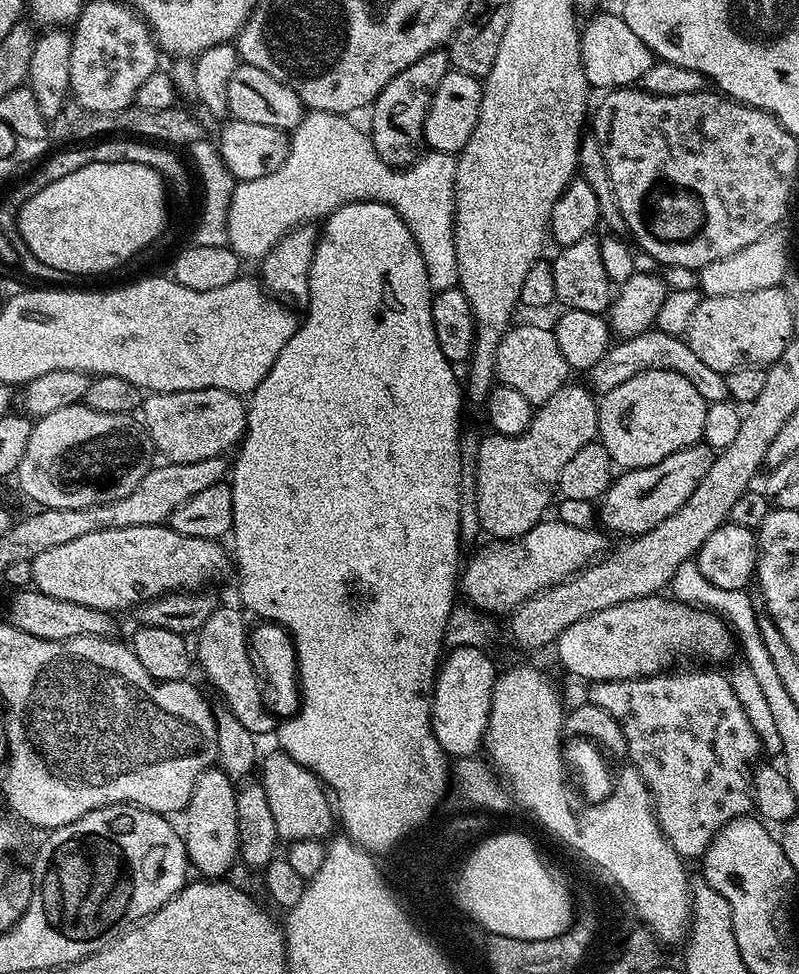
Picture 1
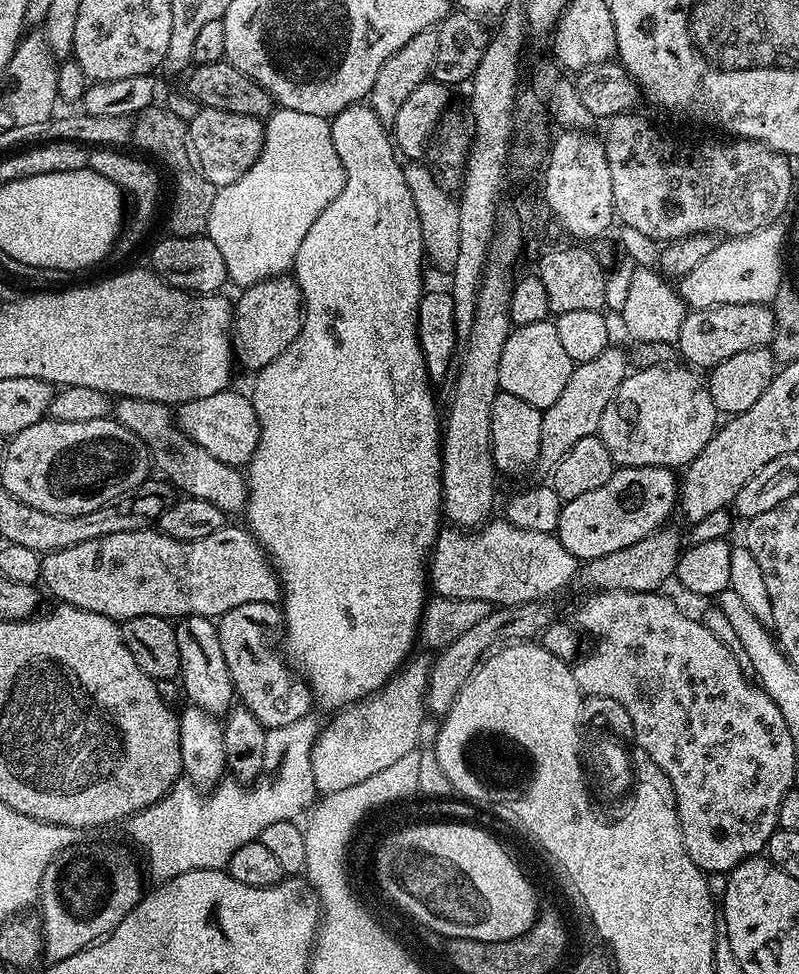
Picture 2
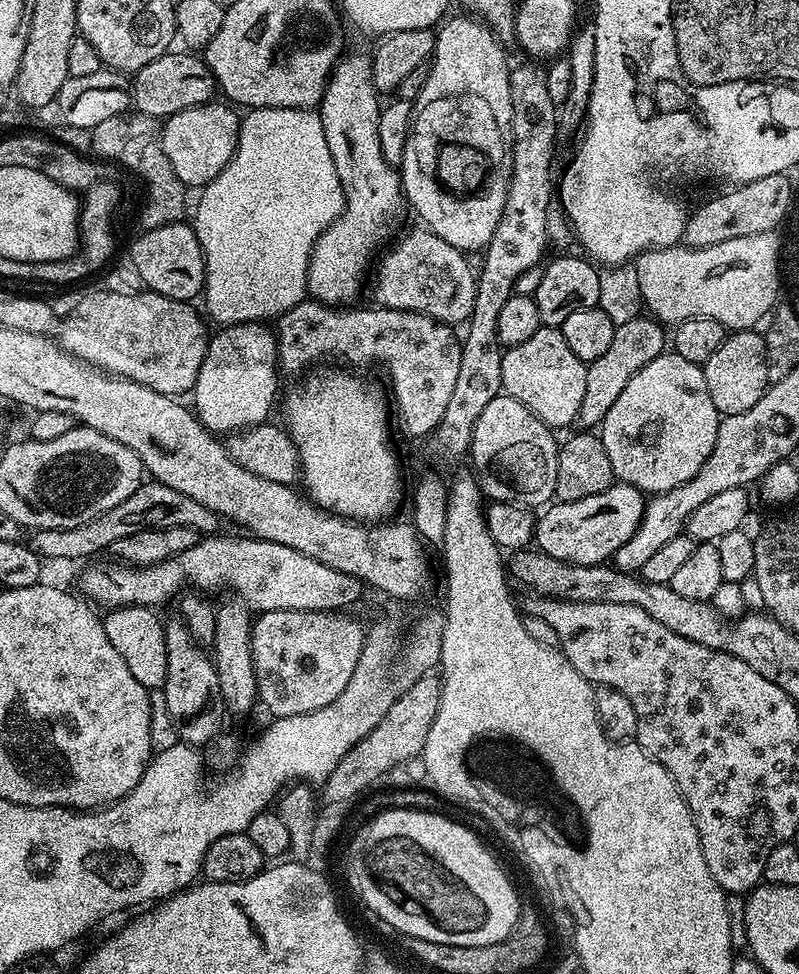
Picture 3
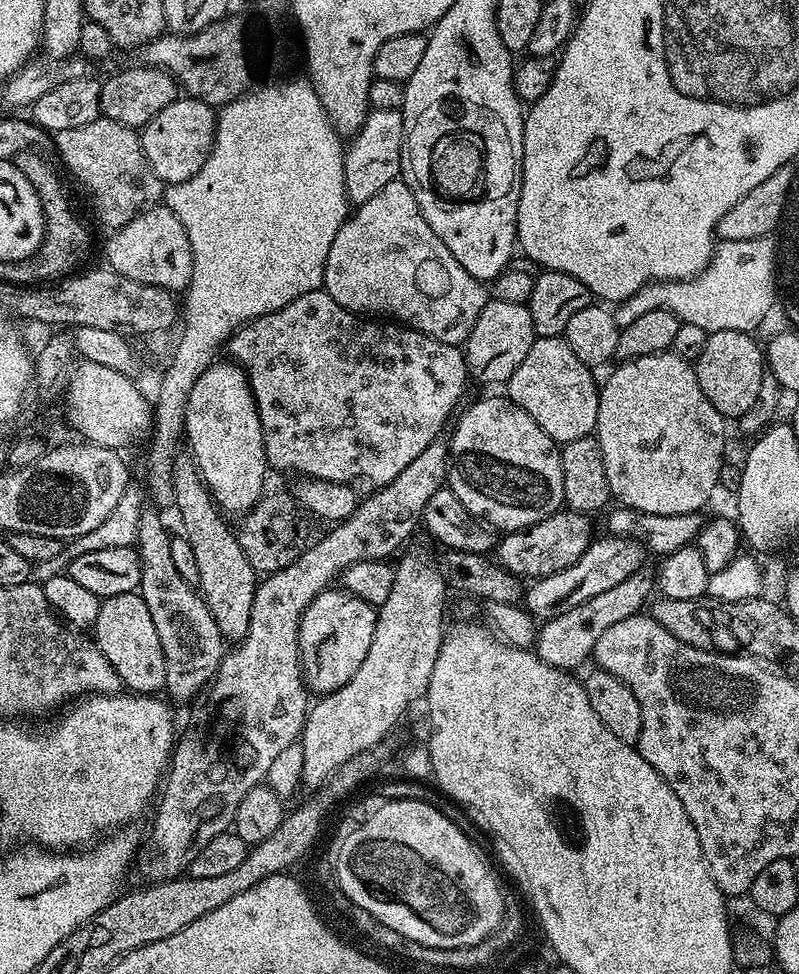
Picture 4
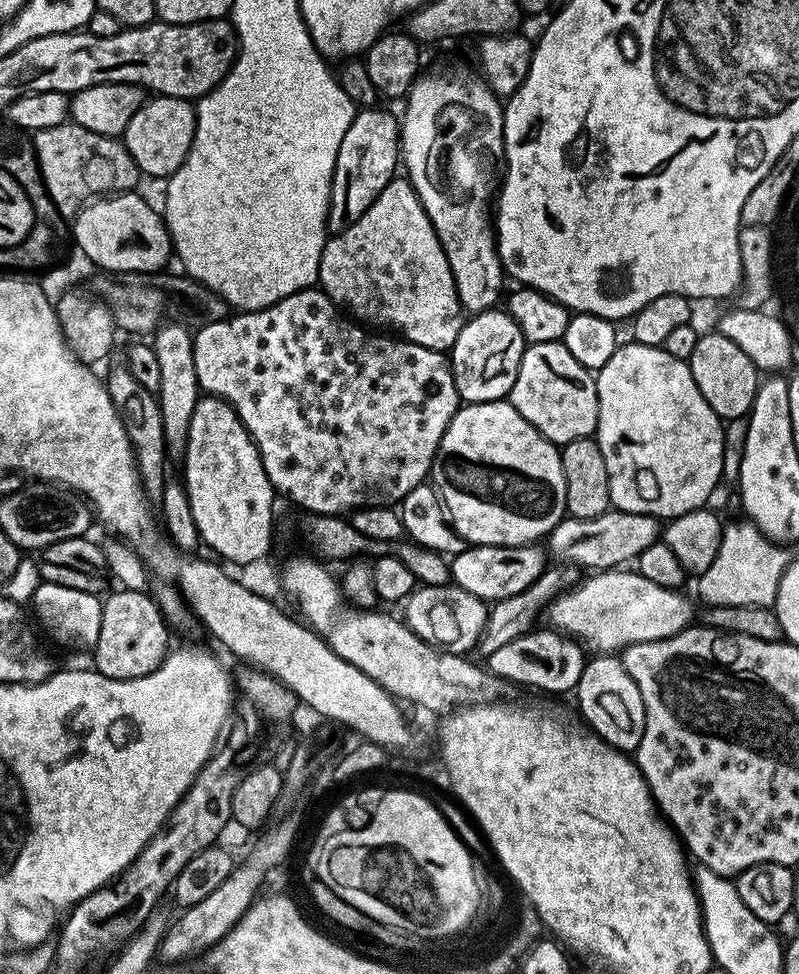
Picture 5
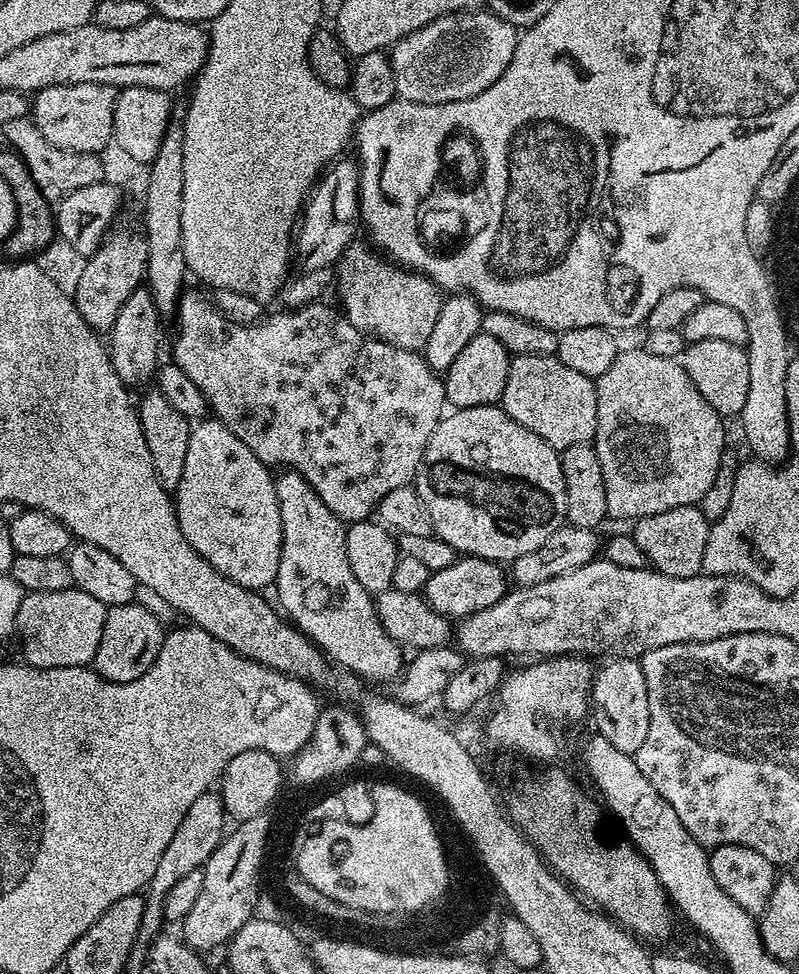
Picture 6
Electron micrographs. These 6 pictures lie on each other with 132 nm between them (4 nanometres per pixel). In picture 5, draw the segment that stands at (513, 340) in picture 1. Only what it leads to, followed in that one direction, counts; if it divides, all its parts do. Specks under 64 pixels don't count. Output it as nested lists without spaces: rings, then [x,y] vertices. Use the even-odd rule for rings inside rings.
[[[558,340],[525,347],[510,403],[538,434],[557,446],[589,439],[598,426],[598,394],[593,373],[580,365],[578,358]]]

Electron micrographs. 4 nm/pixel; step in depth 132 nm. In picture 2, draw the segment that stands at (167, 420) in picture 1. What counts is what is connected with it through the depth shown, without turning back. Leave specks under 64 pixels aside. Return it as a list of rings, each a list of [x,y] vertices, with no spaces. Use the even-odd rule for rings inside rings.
[[[225,390],[218,394],[210,394],[210,398],[194,398],[190,402],[179,405],[174,415],[176,424],[188,435],[210,458],[218,458],[218,462],[226,462],[232,468],[247,466],[252,460],[254,450],[260,441],[260,423],[258,414],[254,414],[254,406],[247,395]]]

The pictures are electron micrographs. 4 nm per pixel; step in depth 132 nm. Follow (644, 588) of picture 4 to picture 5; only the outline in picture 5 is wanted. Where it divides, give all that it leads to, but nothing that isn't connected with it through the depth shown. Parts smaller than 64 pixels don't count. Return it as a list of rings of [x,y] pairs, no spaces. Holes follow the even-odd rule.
[[[543,631],[524,632],[518,638],[506,642],[498,650],[494,650],[494,654],[487,656],[486,667],[489,672],[502,677],[513,686],[525,684],[540,692],[571,693],[582,678],[586,653],[572,637],[565,636],[562,632]]]

